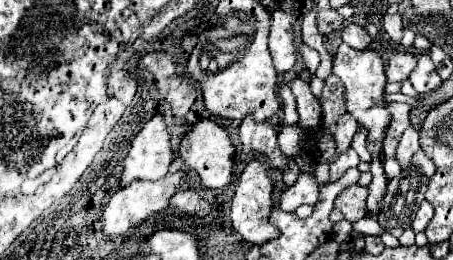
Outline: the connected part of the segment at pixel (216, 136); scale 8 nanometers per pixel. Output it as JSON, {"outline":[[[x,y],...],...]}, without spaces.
{"outline":[[[207,118],[193,124],[193,128],[185,134],[179,146],[179,156],[183,158],[187,168],[199,174],[203,188],[223,188],[225,184],[229,184],[231,168],[233,168],[233,154],[235,154],[235,146],[231,144],[227,130]]]}

